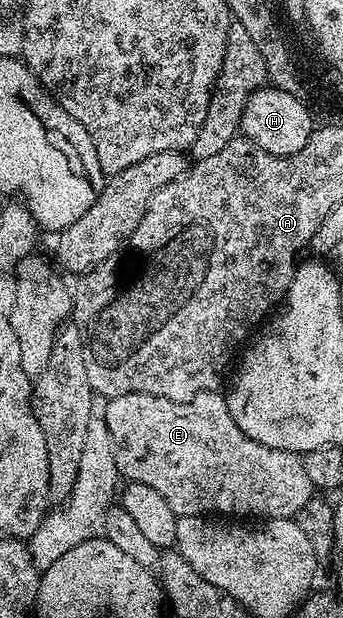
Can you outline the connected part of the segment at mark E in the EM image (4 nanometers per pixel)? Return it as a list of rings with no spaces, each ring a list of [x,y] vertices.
[[[206,390],[197,396],[193,396],[188,402],[174,402],[173,400],[165,400],[161,396],[149,396],[148,394],[117,396],[107,402],[105,420],[109,424],[109,436],[113,436],[115,459],[117,460],[117,468],[120,475],[127,482],[149,484],[149,488],[154,488],[160,496],[165,496],[165,504],[169,504],[169,508],[173,508],[173,512],[178,517],[184,518],[194,514],[200,516],[243,516],[239,514],[256,514],[256,519],[259,520],[269,518],[294,519],[295,514],[301,512],[301,508],[305,508],[305,504],[313,496],[313,487],[309,476],[305,476],[305,464],[302,457],[294,454],[292,450],[274,450],[265,444],[257,444],[257,440],[249,440],[249,436],[245,436],[245,432],[241,432],[241,428],[237,428],[237,424],[233,424],[233,416],[229,416],[227,399],[222,393]]]

